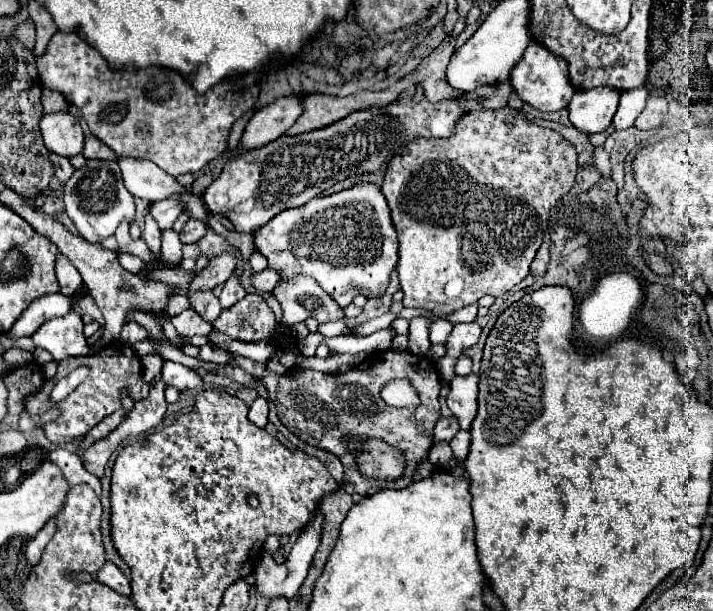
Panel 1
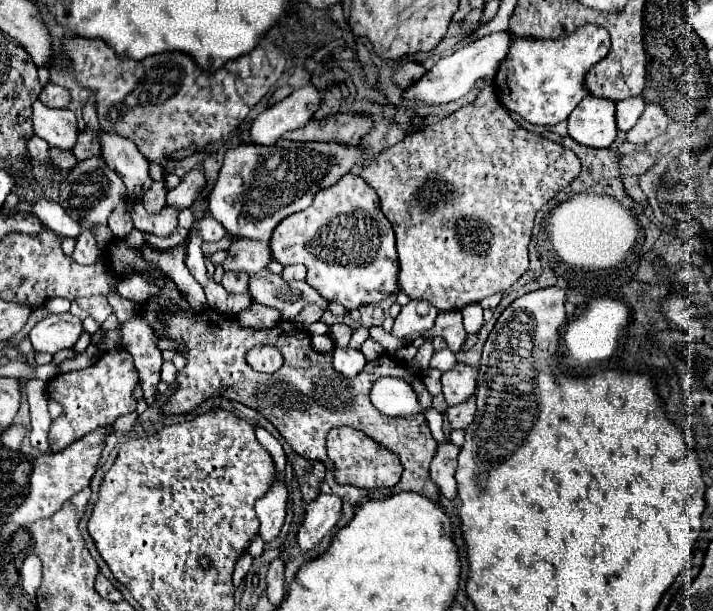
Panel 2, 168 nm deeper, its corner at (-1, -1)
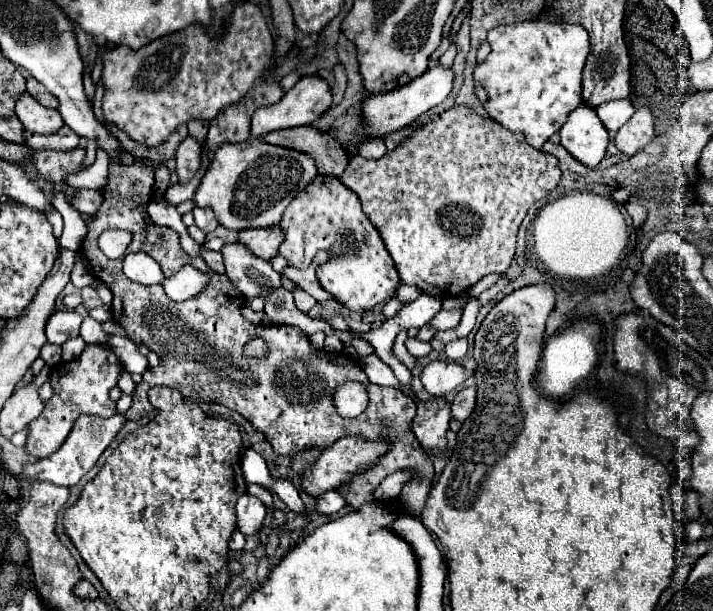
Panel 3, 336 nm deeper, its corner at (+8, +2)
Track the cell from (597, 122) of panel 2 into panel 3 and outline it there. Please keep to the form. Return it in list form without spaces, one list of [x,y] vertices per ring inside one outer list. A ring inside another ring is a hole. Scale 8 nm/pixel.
[[[580,105],[568,117],[560,129],[562,147],[582,165],[594,169],[606,155],[608,131],[600,123],[596,111],[588,105]]]

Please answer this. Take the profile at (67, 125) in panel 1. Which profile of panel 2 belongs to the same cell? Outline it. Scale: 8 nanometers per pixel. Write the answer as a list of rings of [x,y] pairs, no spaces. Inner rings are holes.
[[[35,100],[31,120],[35,126],[35,134],[45,142],[49,142],[51,148],[73,150],[73,146],[77,144],[77,134],[79,134],[77,116],[69,108],[55,110]],[[35,122],[47,122],[47,124],[35,124]]]

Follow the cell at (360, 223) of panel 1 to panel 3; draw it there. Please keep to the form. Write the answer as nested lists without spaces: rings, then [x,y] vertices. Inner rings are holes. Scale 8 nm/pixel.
[[[318,175],[312,185],[292,199],[280,225],[286,231],[280,255],[286,257],[292,267],[306,269],[320,249],[332,251],[332,259],[316,269],[316,277],[320,285],[350,311],[370,311],[374,305],[394,297],[400,285],[394,261],[378,231],[362,213],[358,195],[344,187],[340,179]]]

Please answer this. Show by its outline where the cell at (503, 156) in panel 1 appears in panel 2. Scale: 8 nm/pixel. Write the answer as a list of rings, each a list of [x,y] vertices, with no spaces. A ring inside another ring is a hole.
[[[485,82],[485,88],[481,90],[479,98],[465,106],[459,108],[457,112],[453,112],[451,116],[447,116],[445,120],[425,126],[423,130],[417,130],[413,134],[407,134],[401,142],[397,142],[395,146],[387,148],[381,152],[381,156],[363,168],[361,178],[373,186],[381,198],[381,210],[385,212],[385,218],[391,222],[393,230],[395,230],[395,238],[397,238],[397,254],[399,254],[399,286],[401,290],[409,296],[409,298],[421,298],[431,302],[437,310],[441,312],[451,312],[451,310],[461,310],[469,304],[481,302],[483,298],[497,294],[497,292],[507,292],[517,280],[519,276],[529,268],[529,240],[531,240],[531,232],[533,232],[533,220],[535,214],[563,188],[567,188],[579,174],[581,170],[581,162],[577,158],[575,152],[563,148],[557,142],[545,140],[539,134],[533,134],[525,128],[521,128],[509,114],[509,110],[505,110],[505,106],[501,102],[497,102],[493,90],[491,90],[491,82]]]

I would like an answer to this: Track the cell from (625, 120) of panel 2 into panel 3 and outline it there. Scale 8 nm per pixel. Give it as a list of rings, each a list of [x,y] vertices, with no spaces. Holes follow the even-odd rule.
[[[616,99],[616,101],[608,101],[600,107],[596,107],[596,113],[602,121],[602,125],[610,131],[616,133],[634,113],[634,107],[628,99]]]

